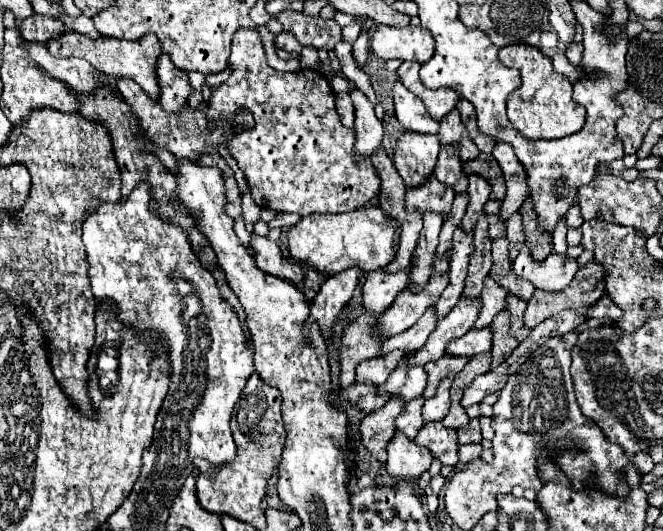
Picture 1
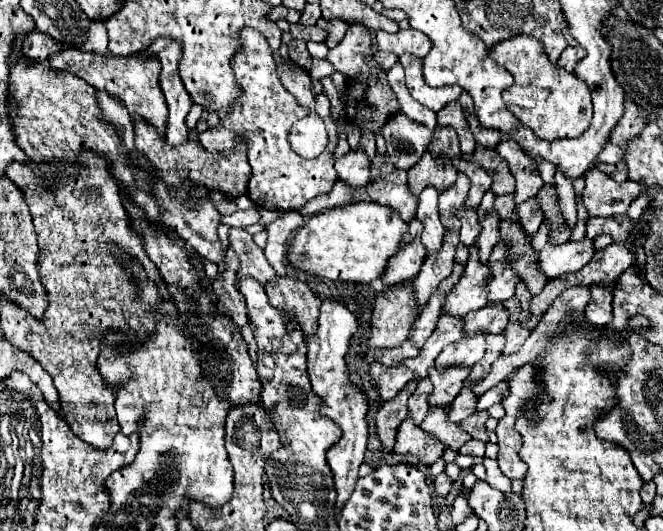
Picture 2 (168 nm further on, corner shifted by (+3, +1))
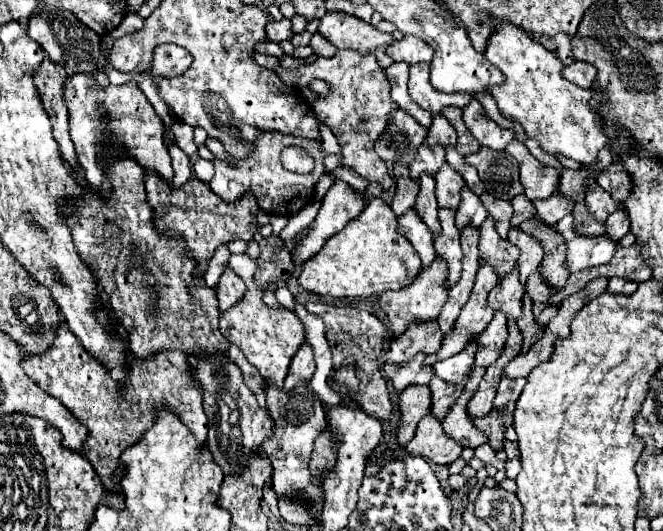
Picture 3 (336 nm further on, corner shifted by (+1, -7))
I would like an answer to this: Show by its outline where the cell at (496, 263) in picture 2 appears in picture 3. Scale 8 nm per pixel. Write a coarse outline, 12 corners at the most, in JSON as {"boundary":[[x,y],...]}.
{"boundary":[[519,226],[509,230],[511,244],[519,246],[521,280],[539,268],[543,246]]}

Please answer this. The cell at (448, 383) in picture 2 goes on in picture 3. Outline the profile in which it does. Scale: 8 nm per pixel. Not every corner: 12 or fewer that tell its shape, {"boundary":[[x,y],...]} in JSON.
{"boundary":[[475,338],[447,360],[435,362],[439,378],[459,382],[475,360]]}

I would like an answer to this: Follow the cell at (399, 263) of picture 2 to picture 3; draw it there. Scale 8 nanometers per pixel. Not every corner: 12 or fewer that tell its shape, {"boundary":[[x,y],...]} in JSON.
{"boundary":[[413,208],[399,216],[397,232],[423,260],[435,260],[433,234]]}

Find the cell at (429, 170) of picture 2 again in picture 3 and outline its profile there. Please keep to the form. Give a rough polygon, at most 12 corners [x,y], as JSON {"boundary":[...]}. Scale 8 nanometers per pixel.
{"boundary":[[419,146],[409,164],[413,180],[445,164],[443,146]]}

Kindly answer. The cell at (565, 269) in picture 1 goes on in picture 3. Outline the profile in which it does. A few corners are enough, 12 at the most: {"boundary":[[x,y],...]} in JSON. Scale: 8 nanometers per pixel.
{"boundary":[[571,212],[557,230],[569,272],[607,264],[619,246],[609,236],[577,234]]}

